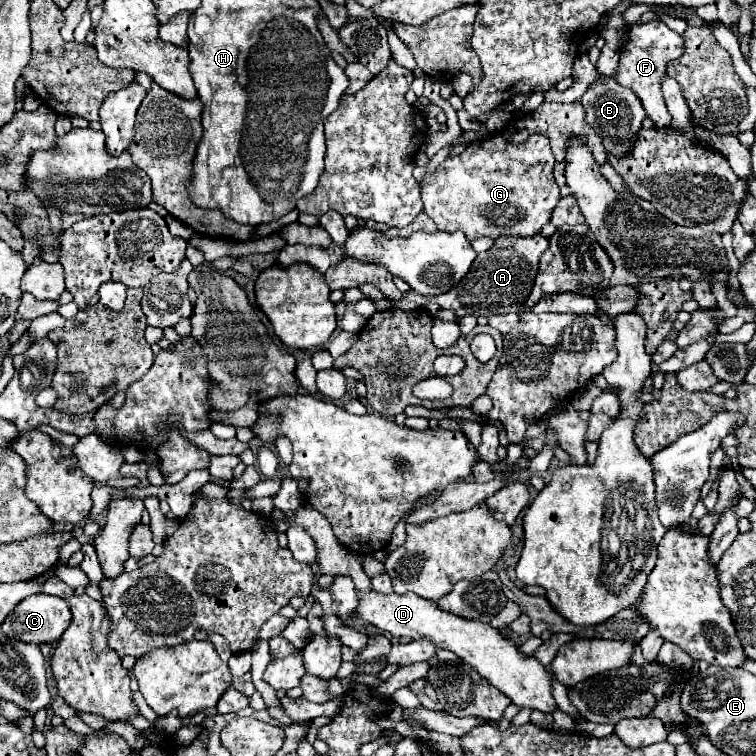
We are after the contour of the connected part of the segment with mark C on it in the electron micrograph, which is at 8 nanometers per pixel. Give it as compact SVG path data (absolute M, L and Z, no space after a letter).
M27 596L1 624L5 636L29 644L55 644L71 622L71 610L59 596Z

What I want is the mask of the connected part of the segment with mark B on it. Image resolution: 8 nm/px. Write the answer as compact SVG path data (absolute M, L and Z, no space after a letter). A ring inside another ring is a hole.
M601 78L587 88L581 104L585 108L585 120L591 124L591 128L595 128L595 132L599 132L605 152L617 158L625 158L631 152L631 146L635 146L635 136L639 134L641 122L645 118L645 110L635 92L617 84L613 78Z

